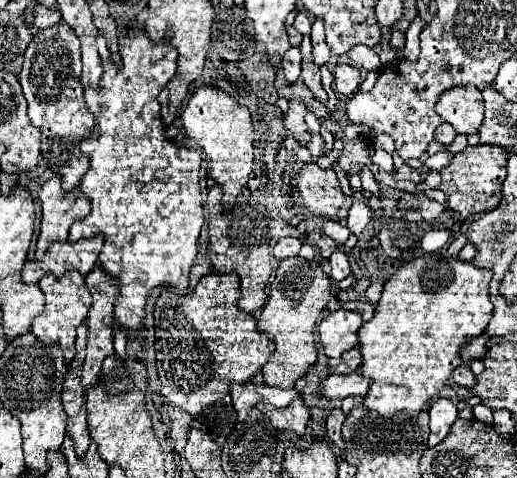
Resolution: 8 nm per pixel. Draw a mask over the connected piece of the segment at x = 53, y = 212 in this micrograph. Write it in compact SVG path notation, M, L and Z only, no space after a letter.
M48 179L40 189L42 203L42 229L36 245L34 259L44 257L46 249L56 241L68 241L68 229L76 219L84 219L90 213L90 201L82 191L74 189L64 193L60 179Z

